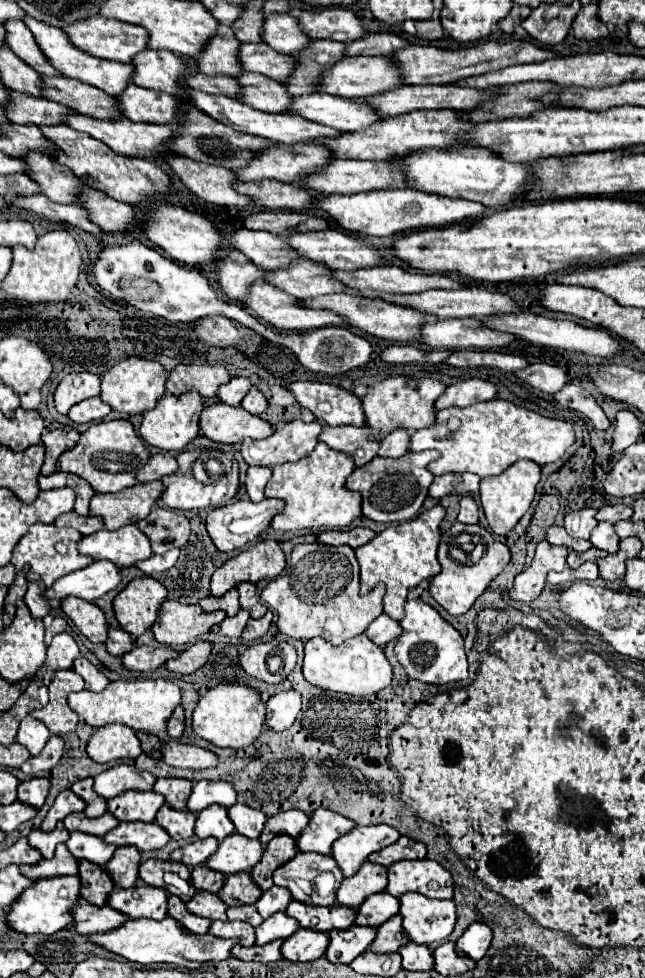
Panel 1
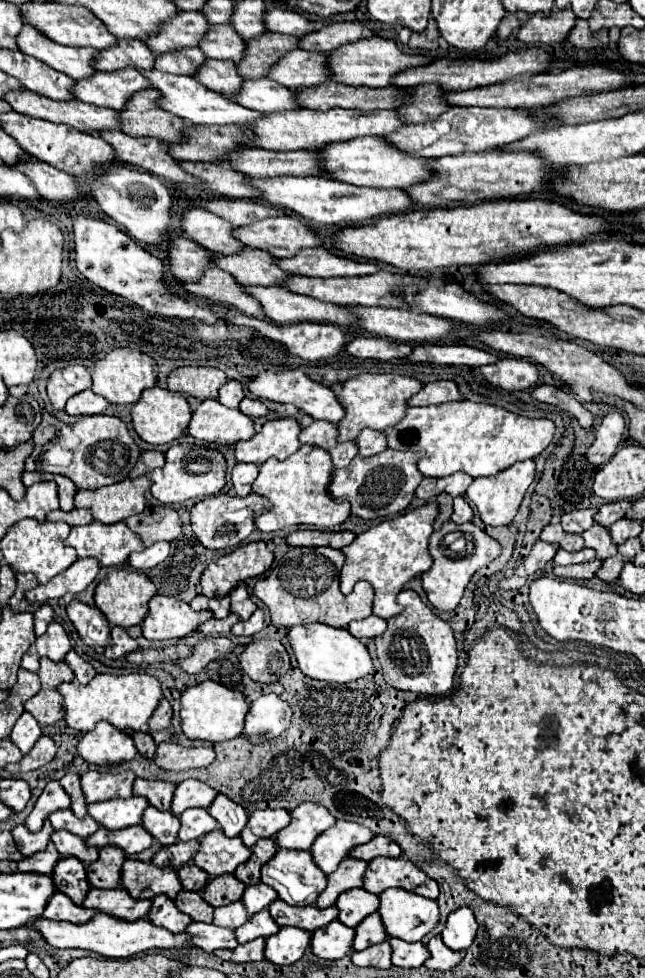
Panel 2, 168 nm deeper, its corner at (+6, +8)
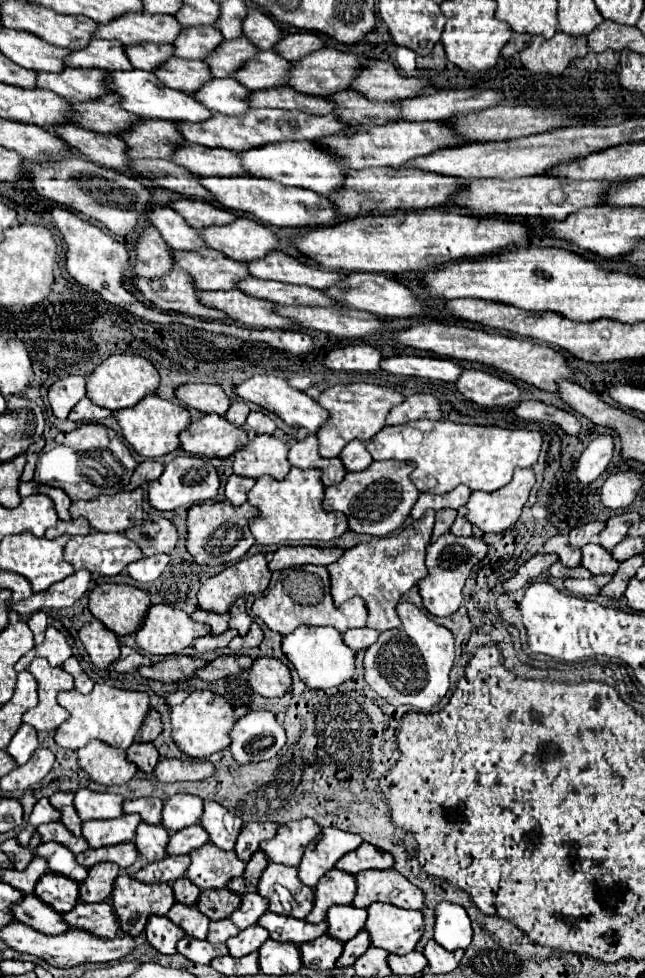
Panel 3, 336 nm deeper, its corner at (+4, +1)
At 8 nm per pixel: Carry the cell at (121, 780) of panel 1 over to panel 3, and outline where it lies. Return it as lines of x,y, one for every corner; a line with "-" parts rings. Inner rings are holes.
87,788
79,790
73,798
75,810
81,818
81,822
87,820
111,820
123,814
121,804
123,798
117,794
99,794
99,792
91,792

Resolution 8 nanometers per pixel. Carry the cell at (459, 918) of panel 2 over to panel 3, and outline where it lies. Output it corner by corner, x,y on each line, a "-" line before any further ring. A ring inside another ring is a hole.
451,902
437,904
435,908
435,930
433,938
447,950
457,950
457,948
467,948
473,938
471,930
471,920
467,912

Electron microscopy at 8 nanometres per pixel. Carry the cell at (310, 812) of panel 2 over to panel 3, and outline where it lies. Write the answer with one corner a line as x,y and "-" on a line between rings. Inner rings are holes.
311,818
287,822
277,830
275,838
265,840
259,846
259,850
265,852
265,856
271,862
279,862
279,864
285,864
285,866
297,866
303,858
305,846
319,832
321,832
321,828

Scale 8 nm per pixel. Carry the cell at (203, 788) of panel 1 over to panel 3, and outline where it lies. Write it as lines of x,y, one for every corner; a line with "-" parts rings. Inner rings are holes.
175,794
163,804
161,826
167,832
177,832
199,822
203,814
203,800
191,794

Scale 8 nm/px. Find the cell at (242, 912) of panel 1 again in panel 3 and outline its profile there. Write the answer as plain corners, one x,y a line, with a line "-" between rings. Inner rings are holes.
225,918
225,920
209,924
207,940
211,944
221,944
221,942
227,942
231,936
237,936
237,932
239,932
239,928
229,918

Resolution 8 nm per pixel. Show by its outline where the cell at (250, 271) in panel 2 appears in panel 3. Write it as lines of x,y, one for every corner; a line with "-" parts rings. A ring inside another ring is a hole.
197,248
195,252
171,250
175,266
185,270
199,290
231,290
247,276
243,262
229,260
211,248

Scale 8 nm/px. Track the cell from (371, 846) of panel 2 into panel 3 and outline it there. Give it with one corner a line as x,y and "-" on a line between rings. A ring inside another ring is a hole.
363,842
357,850
345,854
335,868
349,872
351,876
363,872
363,870
387,870
393,866
393,856
389,852
383,852
367,842

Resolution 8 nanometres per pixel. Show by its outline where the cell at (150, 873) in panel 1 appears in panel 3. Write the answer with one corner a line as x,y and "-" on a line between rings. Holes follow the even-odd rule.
121,874
113,888
119,936
141,936
151,916
165,916
175,904
169,884
143,884

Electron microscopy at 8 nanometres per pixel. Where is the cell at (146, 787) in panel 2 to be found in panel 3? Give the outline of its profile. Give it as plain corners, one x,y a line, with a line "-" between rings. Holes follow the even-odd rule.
137,798
123,802
125,814
139,814
147,824
161,824
161,808
163,802
159,802
157,798

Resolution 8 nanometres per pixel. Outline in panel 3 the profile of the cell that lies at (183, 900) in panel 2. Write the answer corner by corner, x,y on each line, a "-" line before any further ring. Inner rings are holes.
175,904
167,918
177,924
179,928
183,928
183,932
187,936
193,936
193,938
199,938
203,940
207,936
207,926
209,926
209,920
205,914
199,914
199,910
195,906
185,906
185,904

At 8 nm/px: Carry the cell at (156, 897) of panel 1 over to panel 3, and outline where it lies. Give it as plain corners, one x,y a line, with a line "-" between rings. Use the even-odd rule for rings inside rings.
79,902
71,912
63,916
63,920
67,920
67,924
71,924
75,930
85,930
99,938
115,938
119,932
119,922
109,902

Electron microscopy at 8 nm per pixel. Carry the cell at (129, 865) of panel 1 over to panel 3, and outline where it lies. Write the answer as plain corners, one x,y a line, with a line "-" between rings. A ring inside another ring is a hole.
111,862
95,864
89,868
89,876
83,884
79,884
79,900
83,902
105,902
111,892
115,878
119,876
119,868

